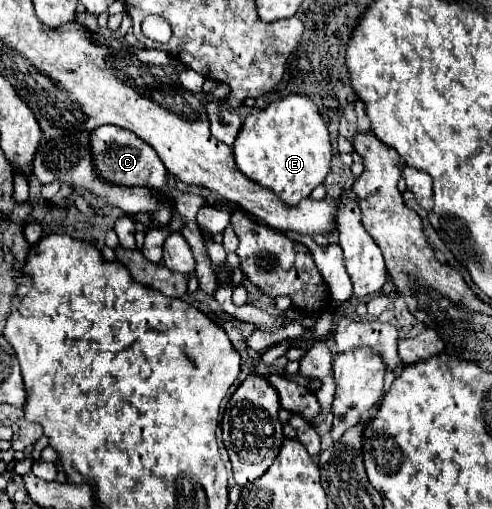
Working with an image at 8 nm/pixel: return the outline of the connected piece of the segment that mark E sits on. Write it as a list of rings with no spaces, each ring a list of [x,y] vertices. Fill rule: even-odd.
[[[289,95],[245,119],[237,141],[233,143],[233,155],[245,177],[271,189],[285,205],[297,205],[325,181],[333,151],[327,125],[317,105],[309,97]]]

